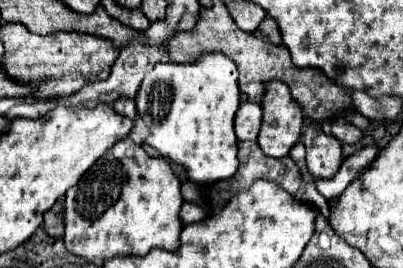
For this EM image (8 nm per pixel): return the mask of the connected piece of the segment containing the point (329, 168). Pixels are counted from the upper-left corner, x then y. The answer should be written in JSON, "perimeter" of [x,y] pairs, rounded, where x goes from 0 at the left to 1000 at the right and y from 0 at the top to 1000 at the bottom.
{"perimeter":[[[784,474],[754,489],[759,623],[784,668],[824,668],[849,616],[849,541],[834,511],[809,504]]]}

